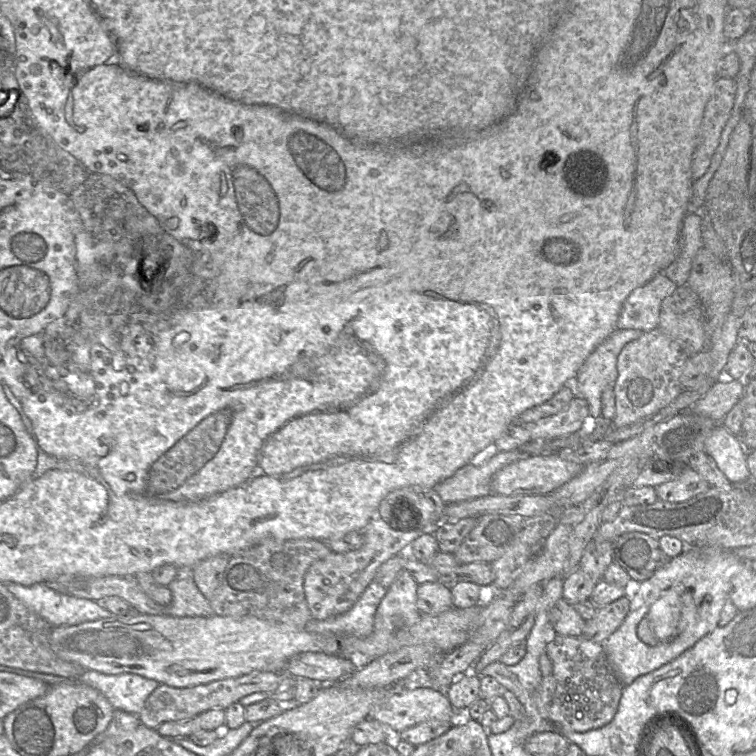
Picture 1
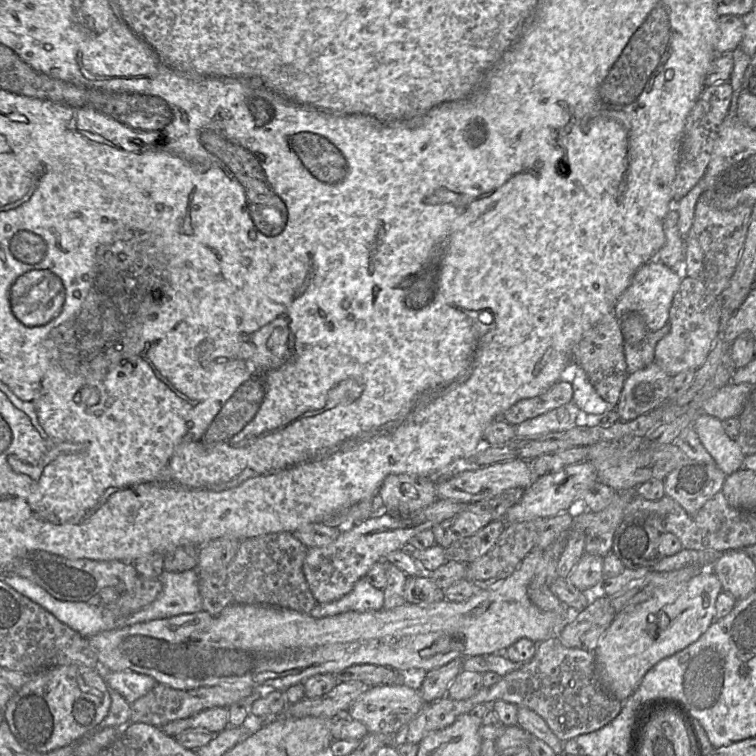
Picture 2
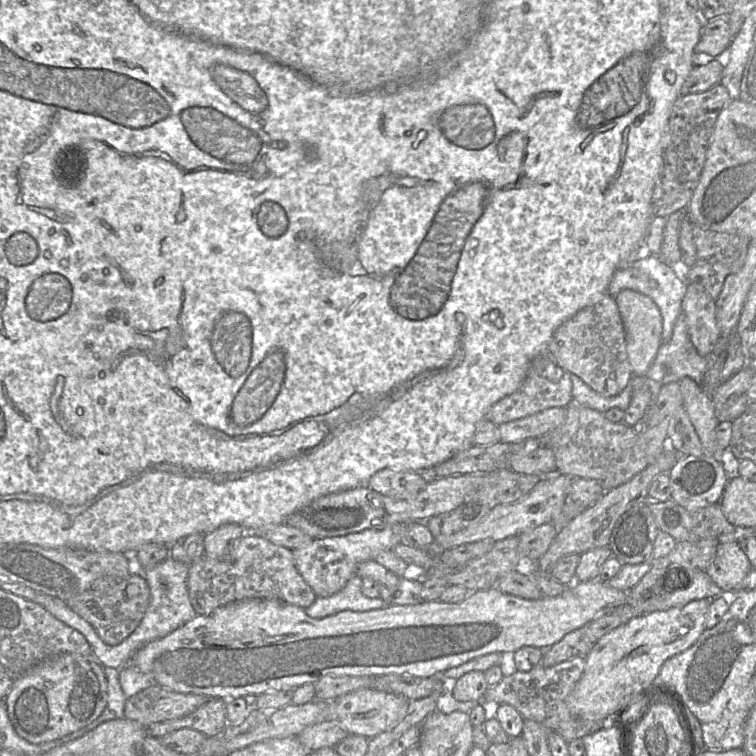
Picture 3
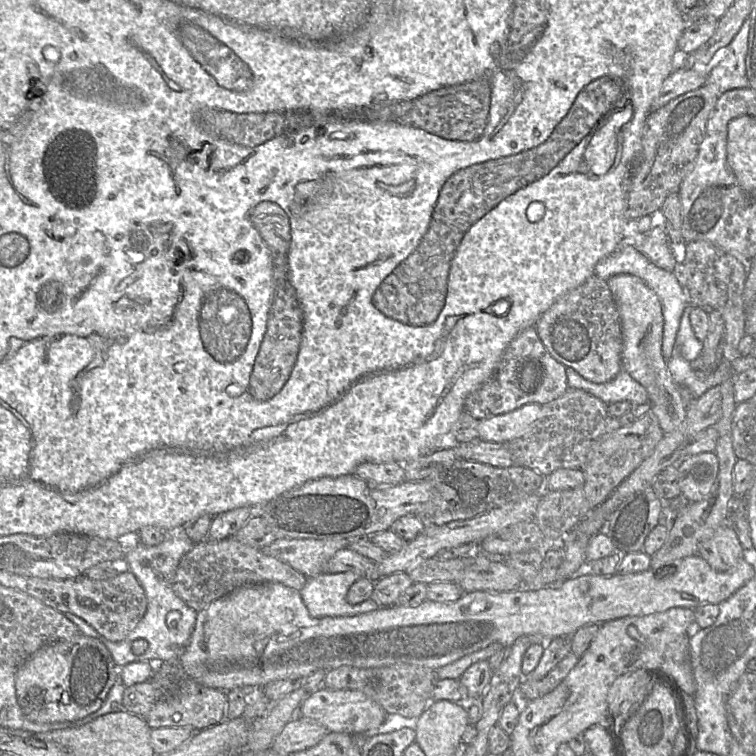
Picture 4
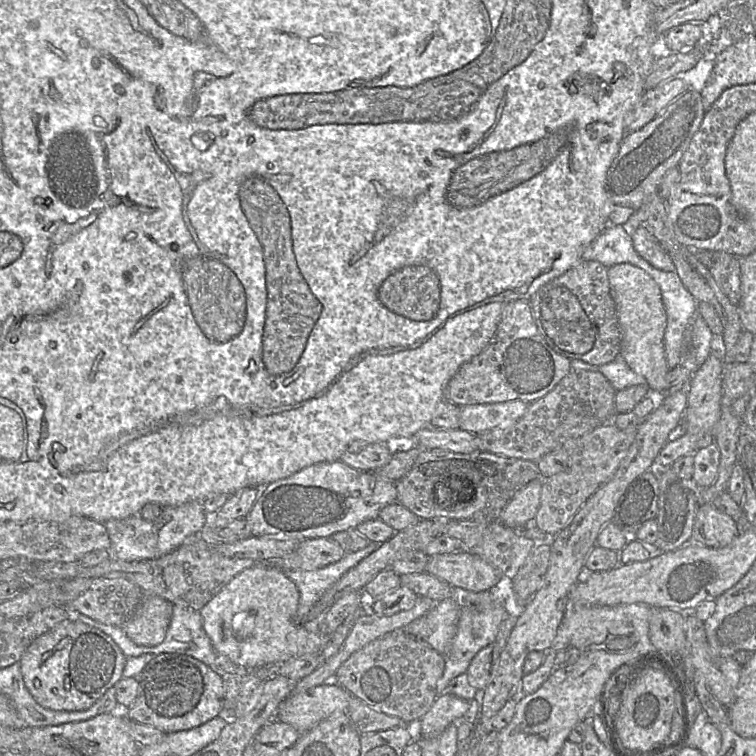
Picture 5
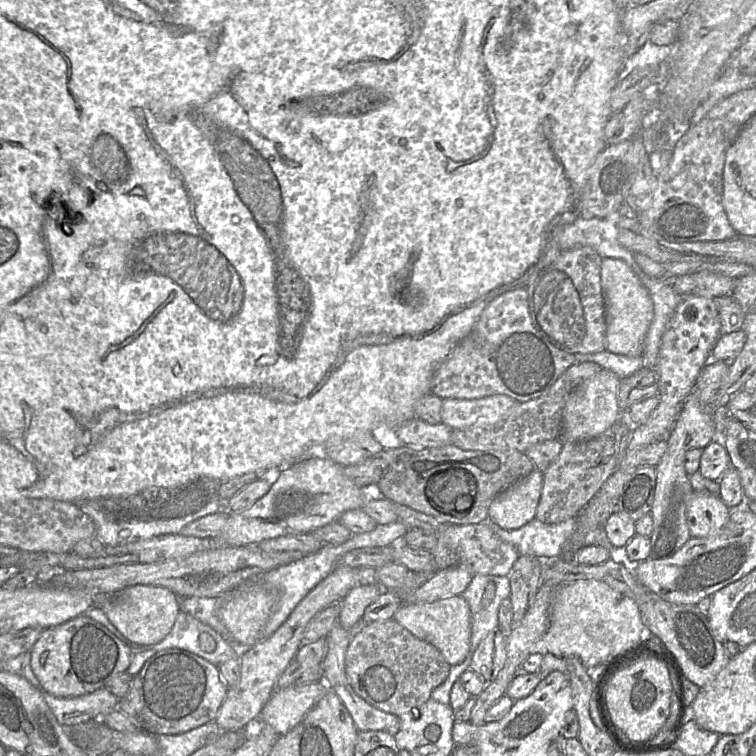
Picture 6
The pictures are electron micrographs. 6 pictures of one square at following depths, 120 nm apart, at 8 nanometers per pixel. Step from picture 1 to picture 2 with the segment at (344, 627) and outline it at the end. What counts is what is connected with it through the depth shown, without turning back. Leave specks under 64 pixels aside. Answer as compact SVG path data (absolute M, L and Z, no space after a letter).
M366 577L361 578L353 589L341 599L317 604L310 612L313 618L325 618L346 612L375 612L383 609L384 592L372 586Z

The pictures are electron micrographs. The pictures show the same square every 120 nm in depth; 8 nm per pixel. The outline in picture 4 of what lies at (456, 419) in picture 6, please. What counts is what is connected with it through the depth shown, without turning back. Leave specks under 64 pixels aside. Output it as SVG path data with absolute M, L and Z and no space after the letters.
M525 404L511 412L480 419L477 426L479 438L484 441L505 443L522 436L539 417L540 404Z

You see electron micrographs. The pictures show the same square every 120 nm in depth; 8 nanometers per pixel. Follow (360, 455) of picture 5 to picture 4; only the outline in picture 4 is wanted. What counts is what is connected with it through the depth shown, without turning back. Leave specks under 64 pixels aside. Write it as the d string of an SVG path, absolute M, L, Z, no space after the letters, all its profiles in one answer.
M363 462L356 467L354 474L365 480L370 488L394 486L405 481L403 464L397 462Z

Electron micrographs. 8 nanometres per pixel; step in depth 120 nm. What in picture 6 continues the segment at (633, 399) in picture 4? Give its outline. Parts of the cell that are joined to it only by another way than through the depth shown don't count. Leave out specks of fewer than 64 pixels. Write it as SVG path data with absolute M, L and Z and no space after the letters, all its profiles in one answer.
M607 350L592 354L575 354L575 364L593 362L615 373L620 380L626 378L644 366L643 357L630 357L614 354Z

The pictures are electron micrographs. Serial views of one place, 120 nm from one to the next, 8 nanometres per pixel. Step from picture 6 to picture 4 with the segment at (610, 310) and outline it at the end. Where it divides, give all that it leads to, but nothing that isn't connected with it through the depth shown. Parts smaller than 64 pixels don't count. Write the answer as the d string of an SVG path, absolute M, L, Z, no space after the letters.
M614 275L608 279L608 286L622 326L622 368L648 391L649 402L663 432L672 432L686 417L686 403L662 353L664 318L661 302L655 292L637 276Z

